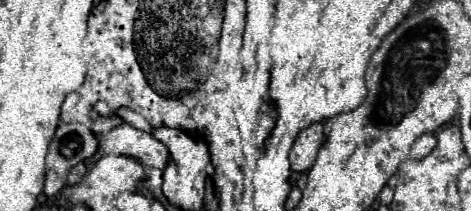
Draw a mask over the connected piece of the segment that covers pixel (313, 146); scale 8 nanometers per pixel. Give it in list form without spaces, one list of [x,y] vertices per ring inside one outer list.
[[[312,123],[300,131],[300,135],[296,137],[296,141],[290,149],[290,165],[294,171],[304,173],[312,167],[316,153],[322,145],[322,139],[324,139],[322,129],[324,129],[322,123]]]

